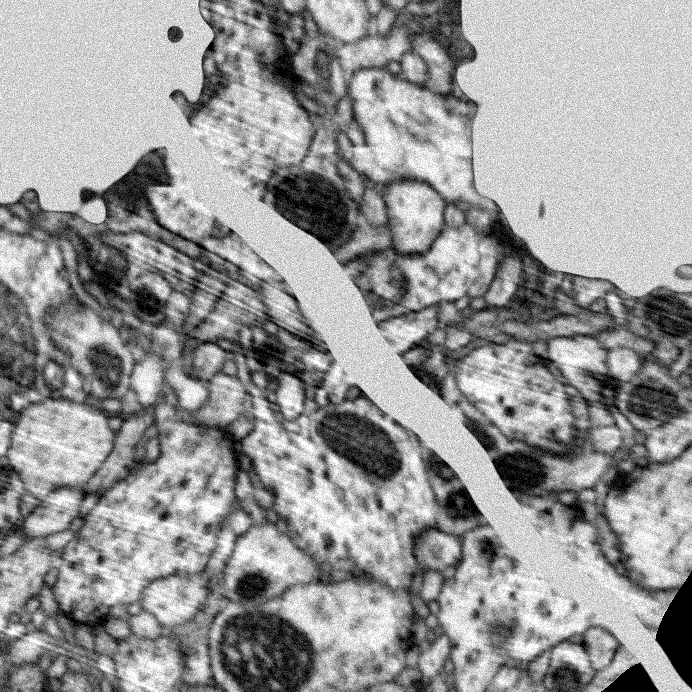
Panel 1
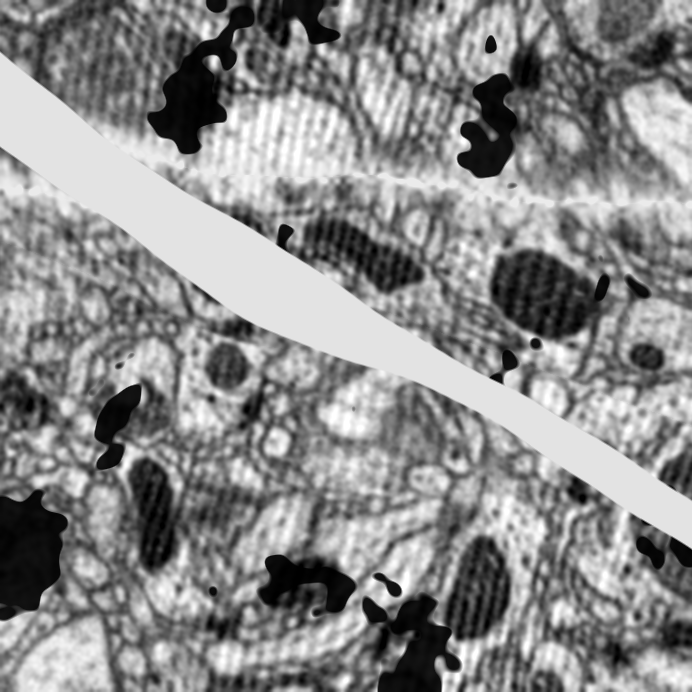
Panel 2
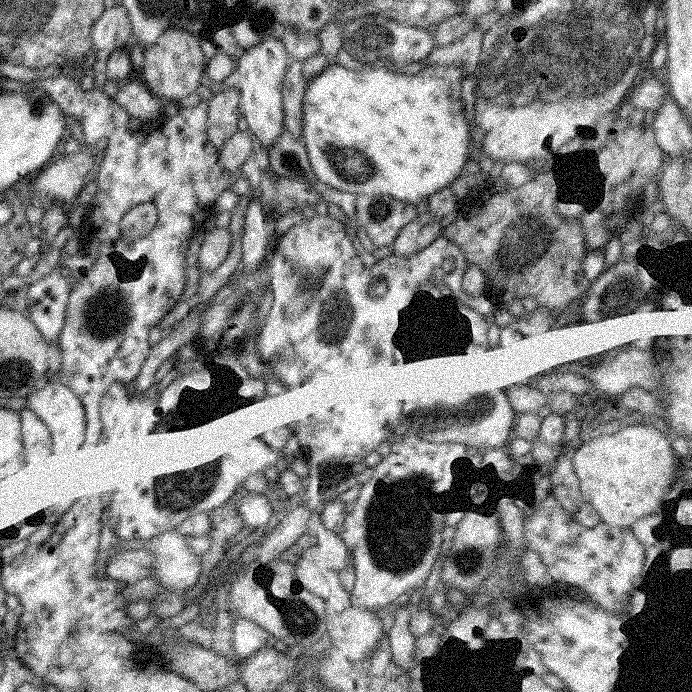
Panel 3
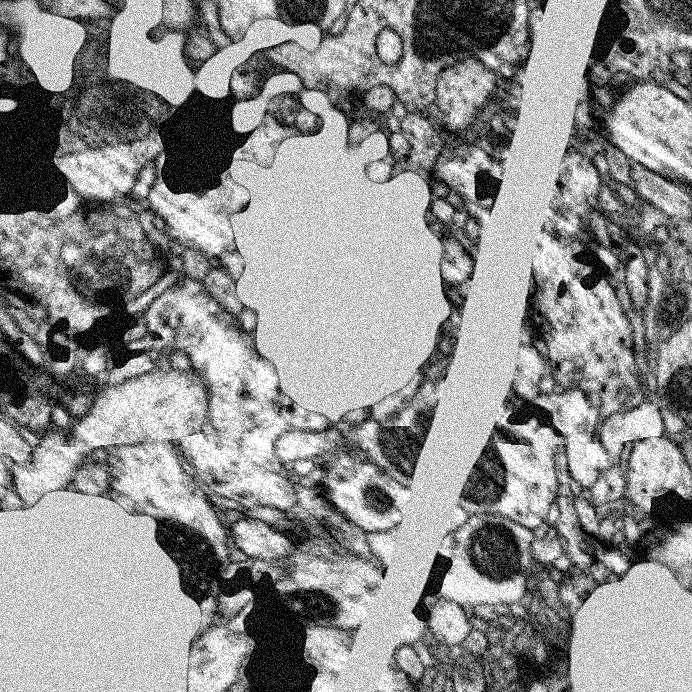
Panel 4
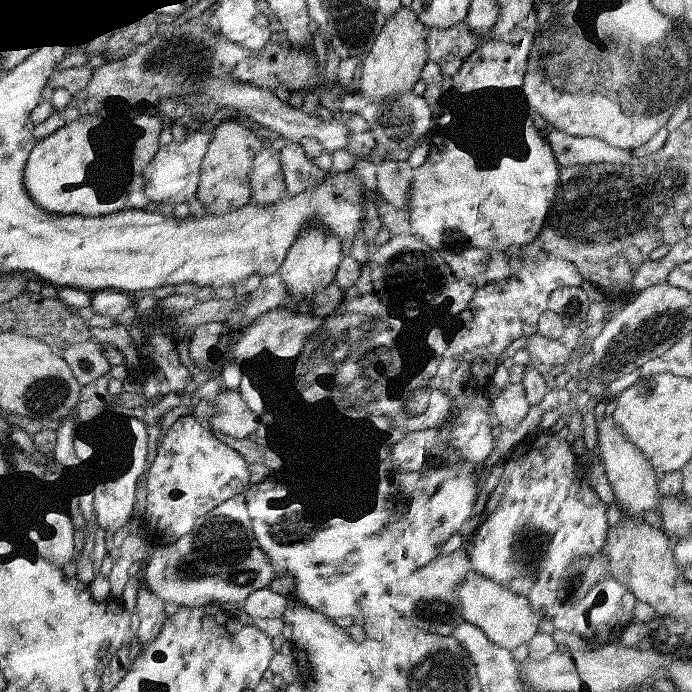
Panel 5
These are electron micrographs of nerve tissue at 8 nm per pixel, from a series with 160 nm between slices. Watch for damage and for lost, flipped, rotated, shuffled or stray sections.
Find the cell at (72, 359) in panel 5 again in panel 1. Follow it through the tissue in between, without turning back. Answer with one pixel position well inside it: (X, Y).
(595, 283)

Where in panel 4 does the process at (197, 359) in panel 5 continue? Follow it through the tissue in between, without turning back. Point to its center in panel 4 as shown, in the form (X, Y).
(451, 262)

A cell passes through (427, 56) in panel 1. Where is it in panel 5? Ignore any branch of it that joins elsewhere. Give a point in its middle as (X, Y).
(299, 173)

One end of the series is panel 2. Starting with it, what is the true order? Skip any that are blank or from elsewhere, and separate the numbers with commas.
2, 3, 4, 5, 1

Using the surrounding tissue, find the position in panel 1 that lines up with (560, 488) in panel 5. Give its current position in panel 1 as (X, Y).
(154, 487)

